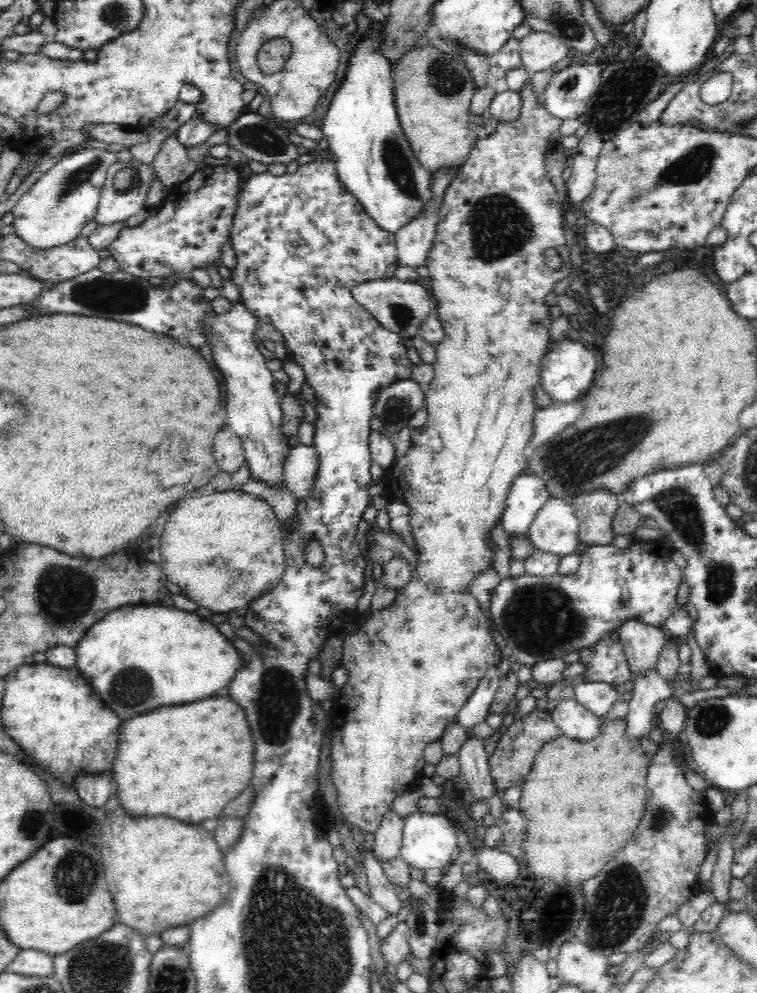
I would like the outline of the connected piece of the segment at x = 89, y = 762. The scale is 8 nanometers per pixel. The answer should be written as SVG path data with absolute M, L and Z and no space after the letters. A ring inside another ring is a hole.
M35 662L16 669L6 677L2 700L2 728L7 735L18 742L38 766L48 768L48 772L64 784L72 784L78 772L109 771L116 756L120 720L114 714L106 714L108 708L90 692L77 667L64 669L48 662ZM76 762L80 766L76 766Z

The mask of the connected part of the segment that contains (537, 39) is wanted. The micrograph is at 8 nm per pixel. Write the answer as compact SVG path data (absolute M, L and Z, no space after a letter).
M531 32L519 40L524 68L534 74L549 70L564 59L569 47L549 32Z

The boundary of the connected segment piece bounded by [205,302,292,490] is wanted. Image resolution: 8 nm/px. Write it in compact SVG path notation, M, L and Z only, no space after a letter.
M234 304L234 308L227 313L210 316L206 320L205 336L208 336L208 344L214 348L214 360L216 366L220 368L224 380L226 380L226 412L228 412L228 429L232 430L242 441L244 449L244 466L250 471L250 478L256 483L265 483L266 487L274 489L287 489L287 482L284 476L284 464L292 446L288 443L288 438L284 437L284 413L282 413L281 398L274 390L272 382L274 378L272 372L266 367L267 357L258 350L254 341L254 334L257 333L258 323L261 321L254 316L246 305Z

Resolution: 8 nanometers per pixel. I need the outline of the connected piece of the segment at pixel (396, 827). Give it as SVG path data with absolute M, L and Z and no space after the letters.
M391 807L382 816L380 826L375 832L373 854L381 860L392 860L399 856L403 839L403 818Z

